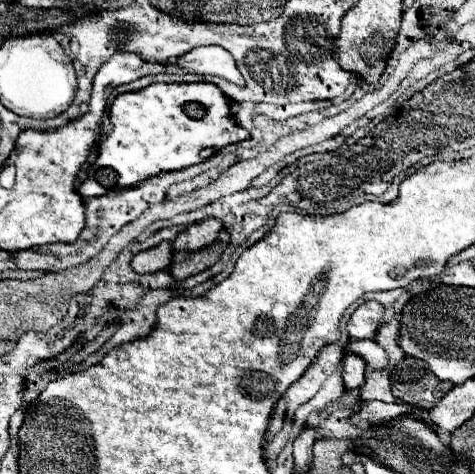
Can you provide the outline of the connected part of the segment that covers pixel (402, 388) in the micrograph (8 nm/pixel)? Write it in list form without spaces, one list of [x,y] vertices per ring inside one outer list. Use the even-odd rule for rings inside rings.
[[[407,356],[391,370],[393,394],[407,404],[431,410],[453,388],[451,382],[437,380],[423,360]]]

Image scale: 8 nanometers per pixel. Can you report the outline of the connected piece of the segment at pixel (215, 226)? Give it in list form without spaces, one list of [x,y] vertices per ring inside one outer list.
[[[205,218],[201,222],[195,222],[187,226],[175,240],[173,248],[175,250],[199,250],[215,242],[219,230],[223,228],[223,222],[217,218]]]

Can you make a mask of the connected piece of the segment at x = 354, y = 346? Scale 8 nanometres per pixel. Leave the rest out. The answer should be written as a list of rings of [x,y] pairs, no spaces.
[[[357,340],[357,342],[349,342],[345,352],[353,352],[361,358],[365,358],[367,366],[373,370],[385,370],[389,364],[389,356],[387,352],[373,340]]]

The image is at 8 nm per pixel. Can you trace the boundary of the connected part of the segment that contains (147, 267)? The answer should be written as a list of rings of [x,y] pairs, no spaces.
[[[161,242],[149,250],[143,250],[139,254],[133,256],[131,260],[131,268],[137,274],[149,274],[149,272],[157,272],[157,270],[165,270],[169,266],[169,260],[173,256],[173,248],[169,242]]]

